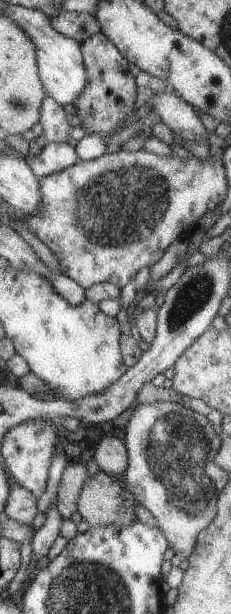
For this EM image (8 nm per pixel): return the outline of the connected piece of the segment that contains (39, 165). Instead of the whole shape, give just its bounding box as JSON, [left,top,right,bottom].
[25,143,79,179]

